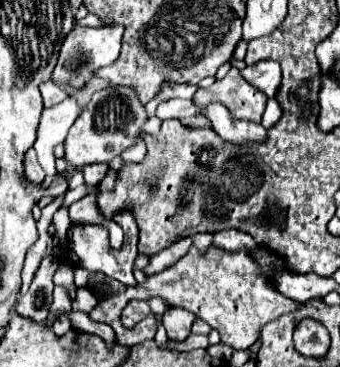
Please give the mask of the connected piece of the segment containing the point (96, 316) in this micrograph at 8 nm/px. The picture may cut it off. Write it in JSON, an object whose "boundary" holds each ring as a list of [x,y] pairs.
{"boundary":[[[191,245],[187,255],[183,255],[175,265],[151,275],[143,285],[127,287],[127,291],[121,295],[109,295],[101,299],[89,315],[93,317],[93,321],[109,323],[115,329],[117,341],[121,345],[139,345],[141,341],[155,337],[153,315],[139,321],[133,329],[125,329],[121,323],[121,312],[131,299],[147,301],[149,297],[161,297],[171,305],[183,307],[193,315],[205,319],[213,329],[221,333],[221,343],[227,343],[233,349],[249,349],[259,339],[265,323],[275,321],[281,315],[293,313],[303,305],[285,297],[275,287],[273,277],[267,277],[261,271],[261,265],[253,259],[249,251],[239,249],[235,253],[229,253],[225,249],[209,245],[203,253],[195,245]]]}

